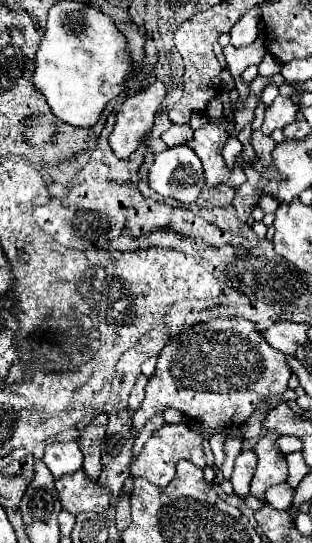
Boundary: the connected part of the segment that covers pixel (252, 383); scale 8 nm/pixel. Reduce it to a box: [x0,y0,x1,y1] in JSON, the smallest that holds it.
[132,318,288,432]

